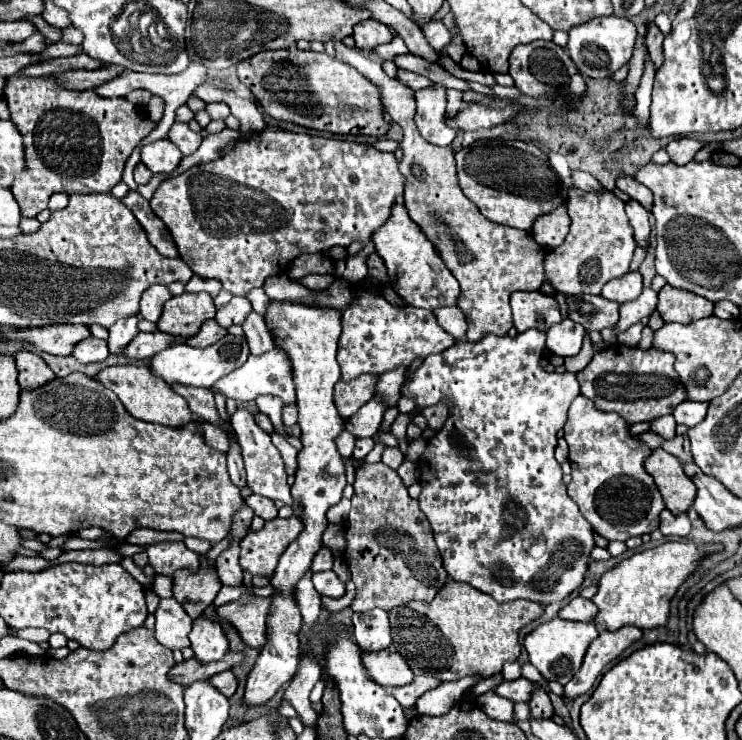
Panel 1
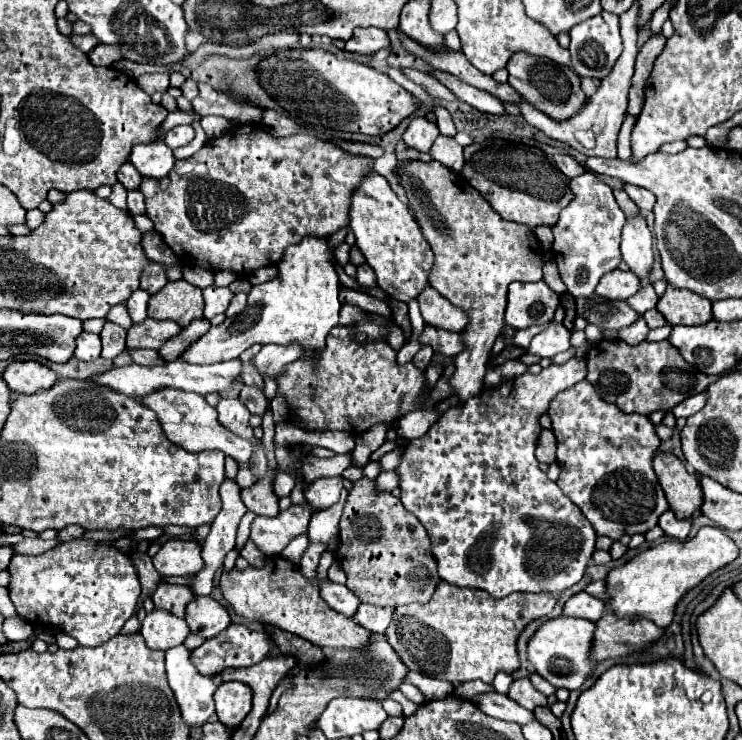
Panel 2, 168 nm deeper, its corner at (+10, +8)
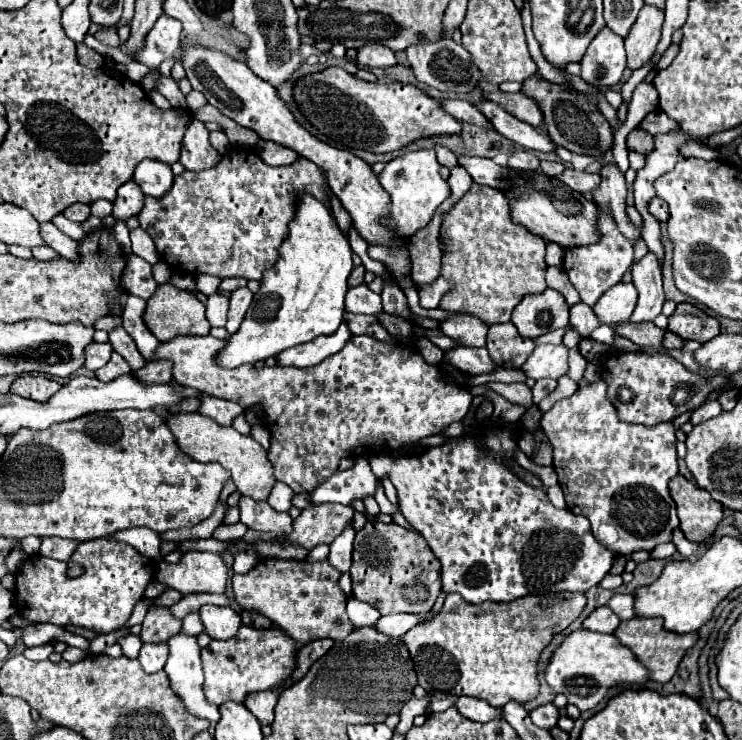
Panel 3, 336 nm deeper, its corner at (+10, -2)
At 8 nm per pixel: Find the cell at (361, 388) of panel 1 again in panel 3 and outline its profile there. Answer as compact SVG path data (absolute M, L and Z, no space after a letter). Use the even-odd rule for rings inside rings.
M210 334L208 336L176 336L168 342L160 342L160 348L156 348L154 352L154 360L158 358L166 358L166 360L172 360L174 362L174 368L172 368L172 374L174 374L174 380L178 380L180 384L188 386L188 388L194 388L194 390L200 390L204 394L210 394L210 396L216 396L216 398L224 398L224 400L230 400L230 402L236 402L240 404L242 408L250 408L254 404L262 404L264 406L264 424L266 428L272 432L274 436L274 442L268 450L268 456L270 456L270 462L274 466L274 476L276 480L288 484L294 492L312 492L312 488L316 488L316 484L320 484L320 480L328 480L328 476L332 476L332 472L336 472L338 468L338 462L340 458L354 458L354 456L376 456L376 454L390 454L390 452L396 452L400 450L402 444L408 444L408 442L418 442L420 438L426 438L426 436L434 436L434 434L440 434L440 430L444 426L448 426L450 422L456 422L456 420L462 420L470 408L470 394L464 386L458 386L458 384L448 384L444 380L438 382L440 374L438 374L438 366L430 366L422 360L420 352L412 346L402 346L402 344L392 344L392 342L382 342L382 340L376 340L372 336L352 336L352 340L348 340L348 344L344 346L344 350L328 356L328 360L322 360L320 364L312 366L312 368L280 368L280 366L262 366L262 368L254 368L252 364L244 364L244 366L238 366L234 370L224 370L220 366L214 364L214 354L224 346L224 340L216 340L212 338Z

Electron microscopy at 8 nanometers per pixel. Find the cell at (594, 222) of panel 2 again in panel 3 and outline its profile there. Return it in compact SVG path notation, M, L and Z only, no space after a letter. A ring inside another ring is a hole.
M596 204L596 228L600 232L600 240L596 244L588 244L588 246L572 246L564 250L564 260L562 260L562 268L566 270L570 284L578 290L580 300L588 306L594 306L596 300L614 284L618 284L624 276L624 272L632 266L634 262L634 250L630 240L624 240L624 236L620 236L620 232L616 232L616 220L612 220L612 216L608 216L608 212L604 212L604 208L600 208Z

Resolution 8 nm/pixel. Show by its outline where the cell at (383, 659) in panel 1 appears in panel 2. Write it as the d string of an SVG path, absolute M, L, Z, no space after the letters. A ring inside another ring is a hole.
M324 552L320 558L320 564L316 568L316 580L308 580L300 566L288 562L286 558L280 558L280 554L266 556L266 564L262 568L248 566L246 570L232 568L230 572L222 574L220 588L224 598L234 606L234 610L256 622L278 626L286 632L292 632L320 648L354 648L360 650L364 642L368 642L368 630L362 626L356 626L356 622L336 610L332 610L320 596L320 582L326 582L328 568L334 562L334 556L330 552Z

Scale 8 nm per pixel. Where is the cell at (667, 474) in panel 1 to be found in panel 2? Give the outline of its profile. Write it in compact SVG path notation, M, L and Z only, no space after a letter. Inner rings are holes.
M658 454L654 458L654 470L666 492L670 510L680 520L692 518L704 502L700 476L686 470L686 466L674 454Z

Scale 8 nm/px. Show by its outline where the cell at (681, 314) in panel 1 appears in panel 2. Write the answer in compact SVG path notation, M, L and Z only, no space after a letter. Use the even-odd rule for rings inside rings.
M668 284L666 294L660 298L656 310L666 318L668 324L698 326L712 320L712 302L704 296L696 296L688 290L680 290Z

